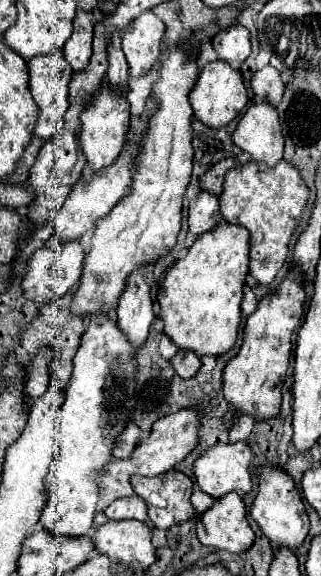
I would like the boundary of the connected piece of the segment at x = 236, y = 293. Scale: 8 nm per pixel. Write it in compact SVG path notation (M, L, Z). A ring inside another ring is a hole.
M222 222L214 230L200 234L188 248L186 256L166 272L156 298L164 320L164 334L184 348L170 360L172 368L182 378L192 378L200 370L200 356L220 356L236 344L238 324L242 318L240 302L248 276L248 250L248 230ZM192 350L198 356L192 354Z

